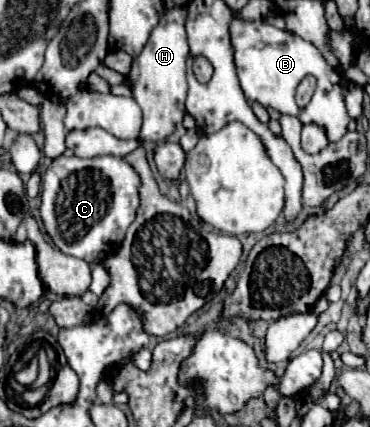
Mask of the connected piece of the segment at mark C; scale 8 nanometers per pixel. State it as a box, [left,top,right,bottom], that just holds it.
[40,157,140,263]

